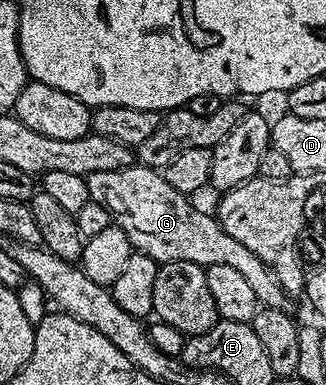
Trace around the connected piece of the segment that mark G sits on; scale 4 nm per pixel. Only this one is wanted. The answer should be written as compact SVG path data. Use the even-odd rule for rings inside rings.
M134 163L118 171L96 171L87 178L91 200L102 203L112 216L113 222L126 231L133 250L145 253L157 263L166 261L189 261L205 267L225 265L234 267L250 283L257 302L270 309L289 308L289 294L278 283L278 279L247 247L242 247L238 239L226 235L219 220L211 212L203 213L191 205L185 194L174 191L166 183L164 175L157 169L141 163Z

